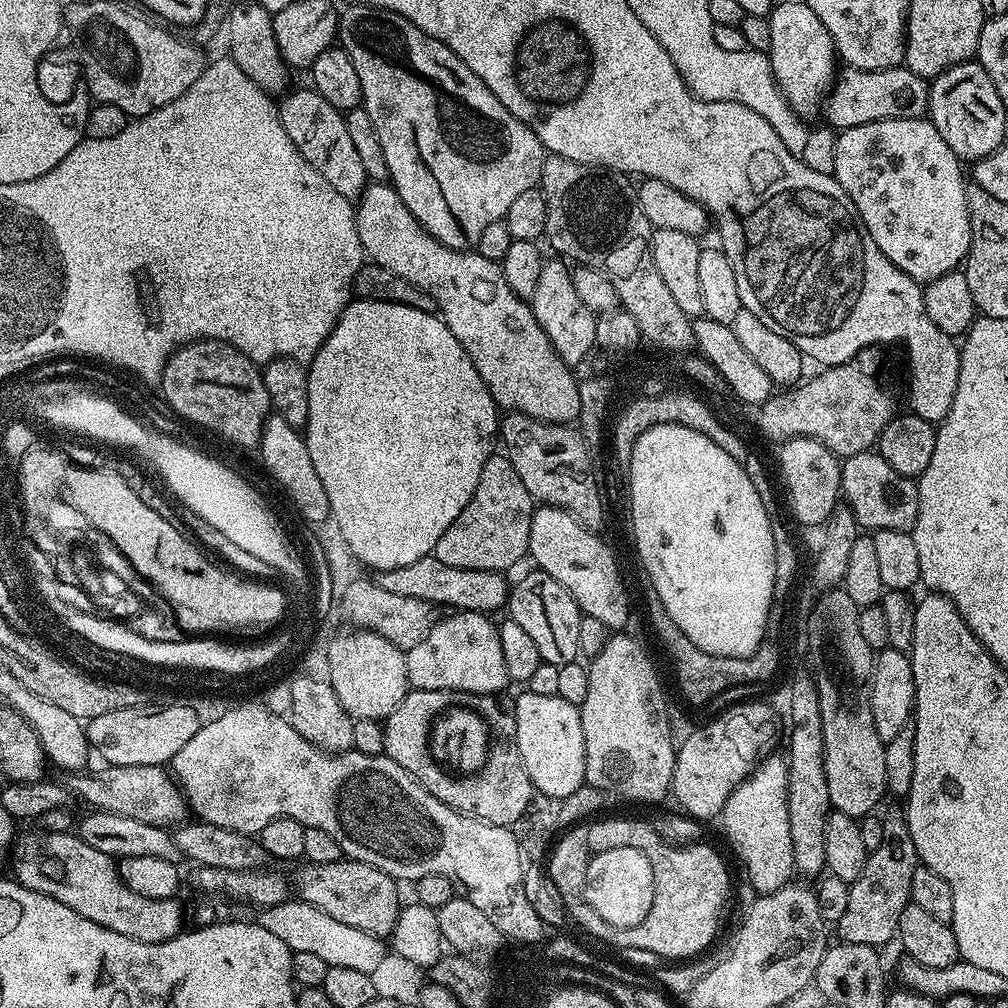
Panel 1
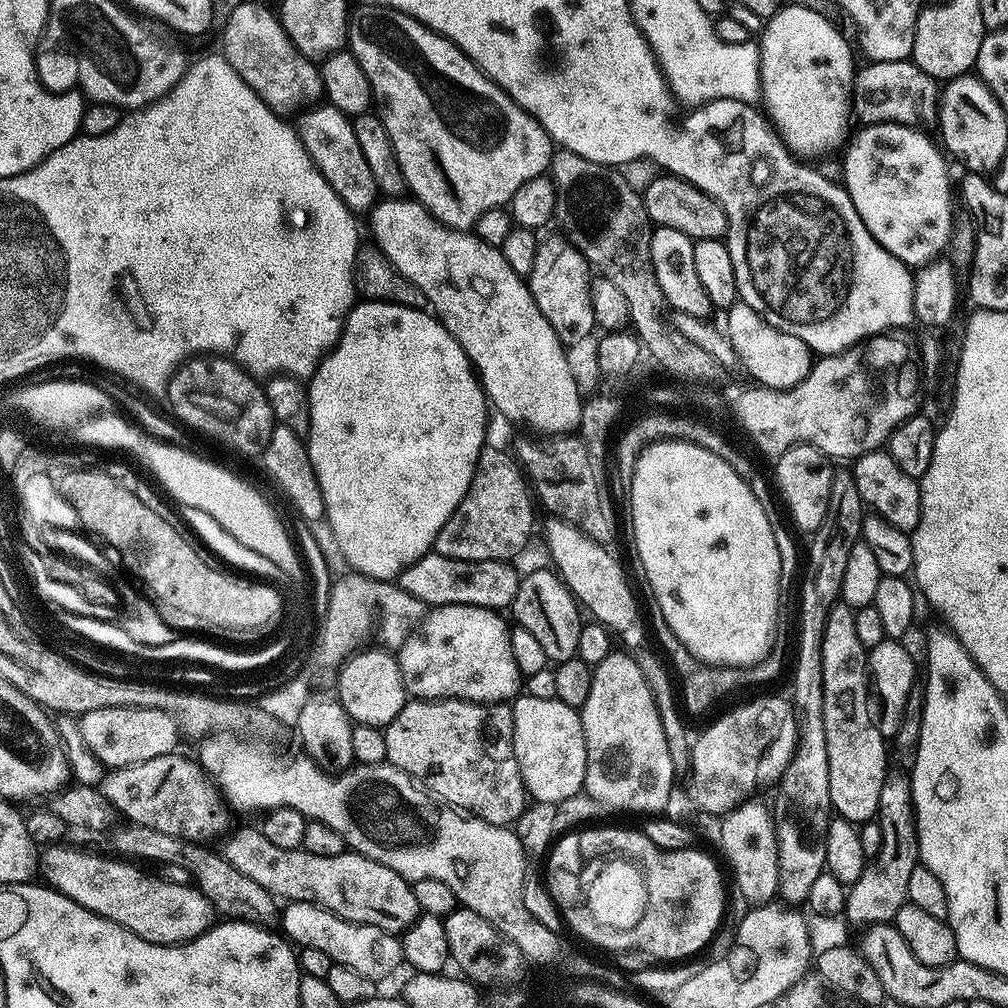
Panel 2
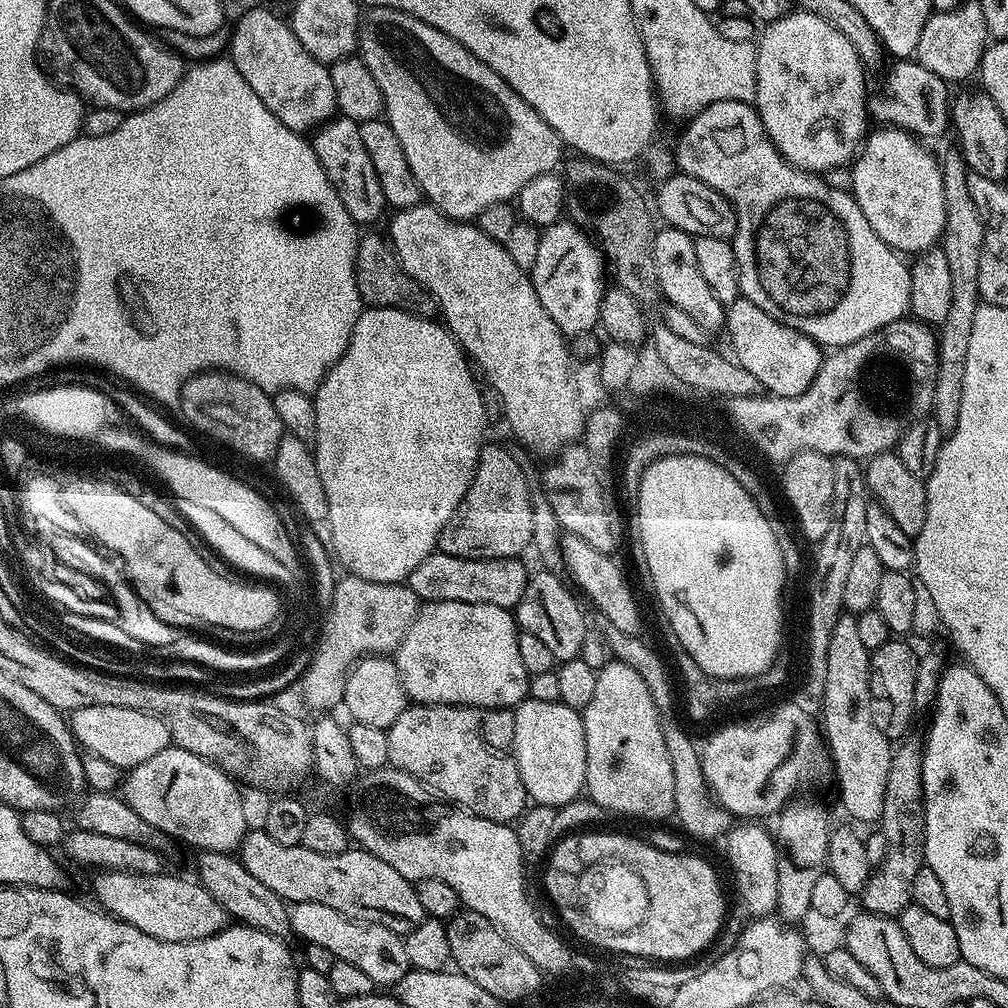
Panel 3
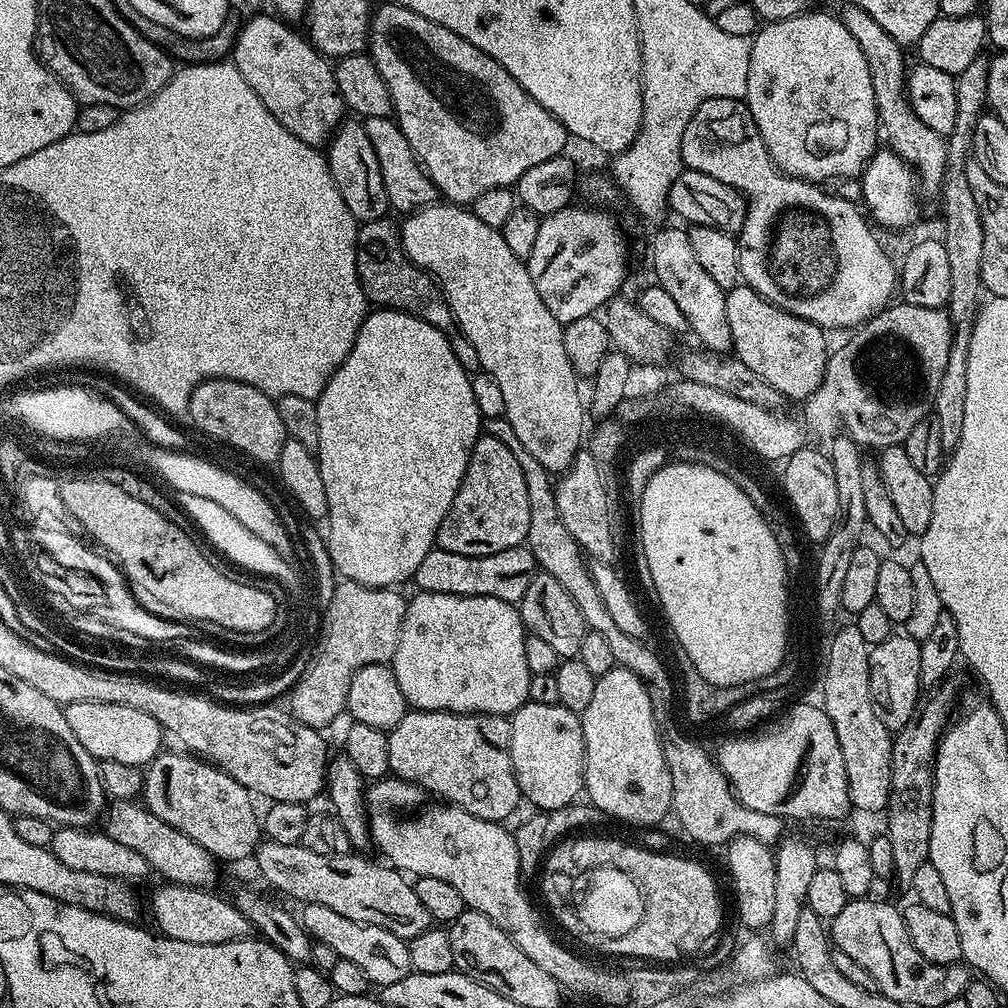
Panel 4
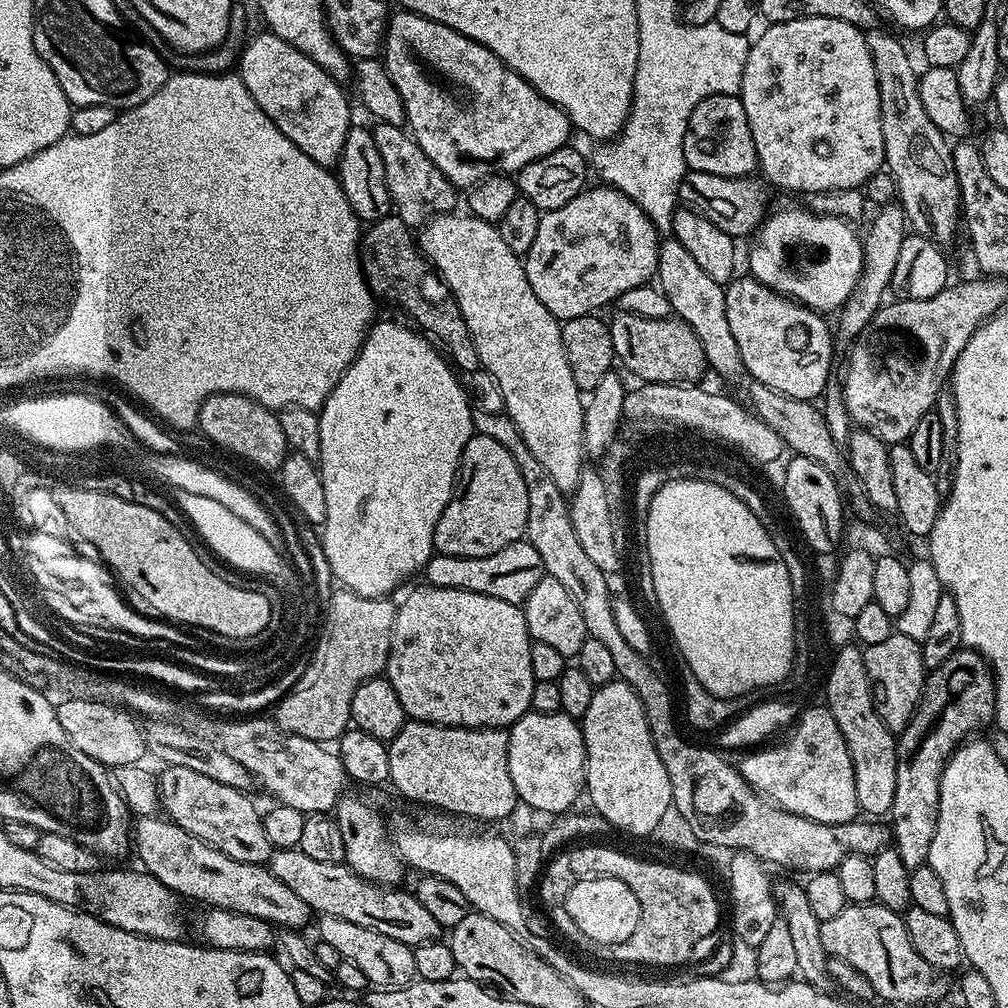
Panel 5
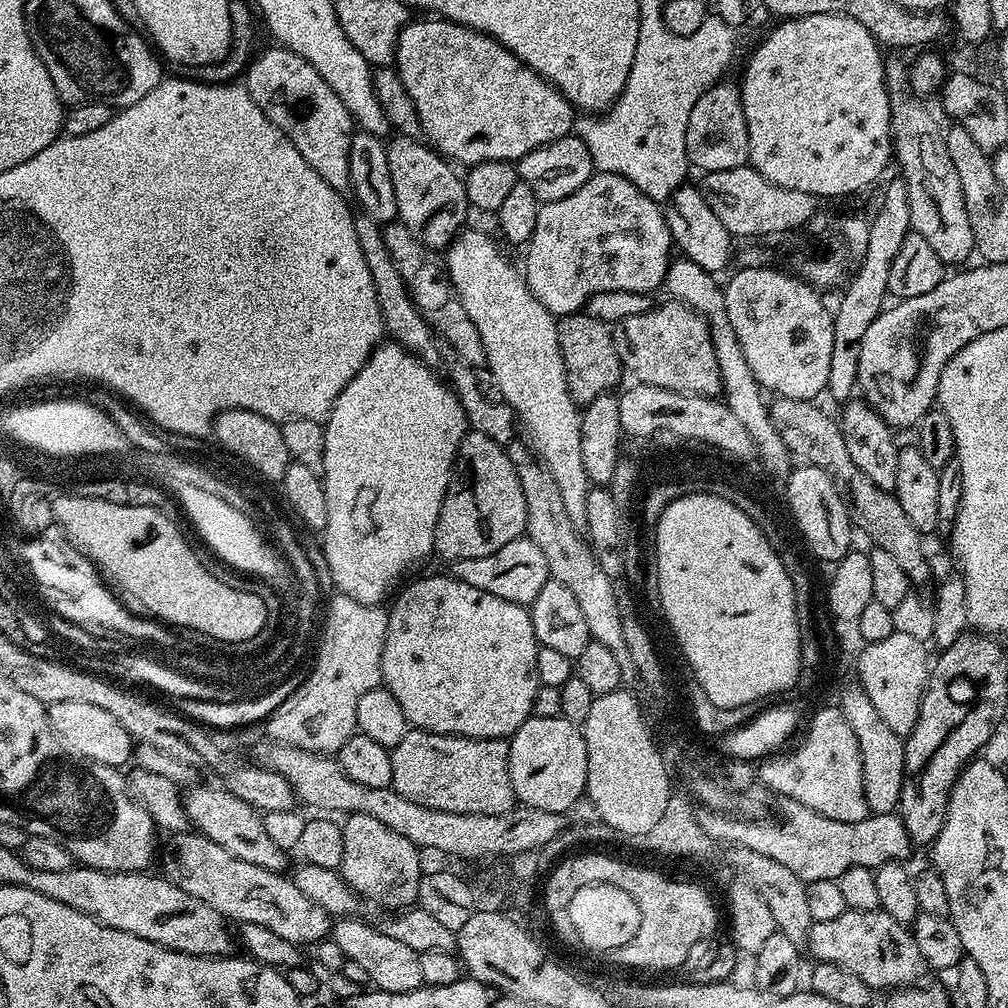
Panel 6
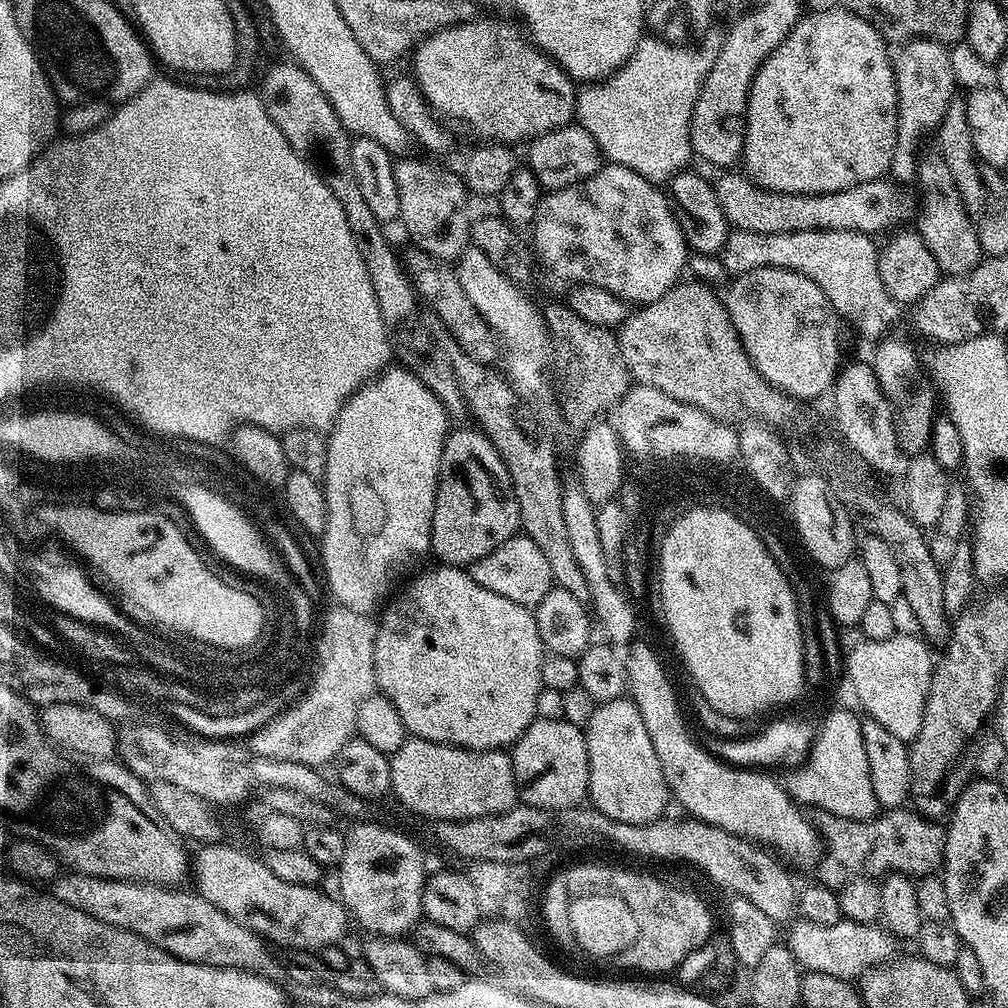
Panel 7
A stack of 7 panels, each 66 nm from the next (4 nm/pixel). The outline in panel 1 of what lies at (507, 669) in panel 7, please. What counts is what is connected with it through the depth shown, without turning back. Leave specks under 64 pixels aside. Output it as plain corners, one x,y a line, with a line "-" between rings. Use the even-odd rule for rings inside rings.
463,610
453,611
437,620
430,634
426,634
418,646
407,649
406,674
409,685
416,690
499,693
499,688
507,685
509,678
506,661
502,658
502,642
498,642
499,627
488,620
491,619
483,612

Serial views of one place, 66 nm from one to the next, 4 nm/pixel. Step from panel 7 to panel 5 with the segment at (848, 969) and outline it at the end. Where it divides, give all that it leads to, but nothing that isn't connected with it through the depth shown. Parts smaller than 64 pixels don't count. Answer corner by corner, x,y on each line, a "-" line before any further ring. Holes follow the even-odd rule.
878,902
871,904
847,904
835,918
820,921
822,946
834,960
845,960
858,974
863,974
874,986
877,997
882,1001
893,1000
896,1004
932,1004
940,1000
948,992
949,978
939,968
935,968
922,958
911,944
910,934
907,932
905,917
899,912
890,910

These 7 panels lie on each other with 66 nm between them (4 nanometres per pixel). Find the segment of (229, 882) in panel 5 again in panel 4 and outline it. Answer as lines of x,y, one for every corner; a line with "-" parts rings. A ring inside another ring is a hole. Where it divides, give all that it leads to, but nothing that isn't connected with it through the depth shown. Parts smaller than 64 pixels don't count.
112,800
107,805
106,815
102,820
103,831
107,832
114,842
138,850
146,862
150,862
152,872
160,875
169,884
185,884
195,888
208,888
216,880
218,861
205,848
198,846
194,838
186,838
182,830
174,830
162,818
158,818
143,803
136,800

